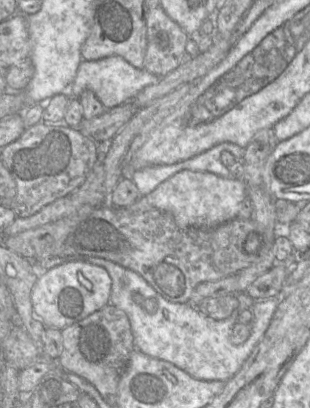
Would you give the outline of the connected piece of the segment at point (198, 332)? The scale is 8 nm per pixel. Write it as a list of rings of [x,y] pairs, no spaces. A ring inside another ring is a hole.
[[[72,255],[38,259],[32,263],[38,265],[38,273],[40,274],[70,261],[85,261],[102,266],[107,270],[112,279],[109,303],[127,314],[131,324],[134,344],[138,350],[150,357],[168,361],[194,378],[201,380],[222,380],[227,382],[233,377],[264,336],[280,302],[279,296],[267,297],[266,300],[257,301],[259,299],[250,297],[246,292],[236,293],[239,300],[238,308],[228,318],[215,320],[202,313],[198,306],[166,300],[140,274],[104,258]],[[134,293],[142,295],[145,299],[155,301],[157,304],[156,311],[153,313],[147,312],[141,304],[134,300]],[[249,308],[253,312],[251,335],[244,343],[234,345],[231,342],[231,333],[237,323],[237,317],[240,312]]]

